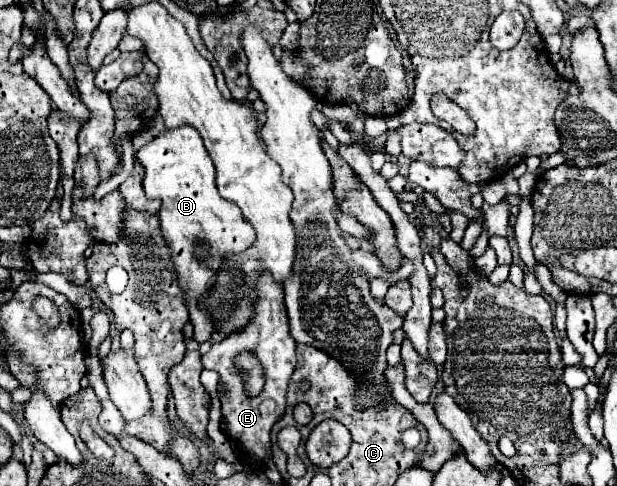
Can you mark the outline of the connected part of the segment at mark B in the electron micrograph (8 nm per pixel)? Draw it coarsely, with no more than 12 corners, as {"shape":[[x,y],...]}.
{"shape":[[191,126],[135,154],[161,198],[193,338],[215,324],[199,300],[223,260],[255,244]]}

